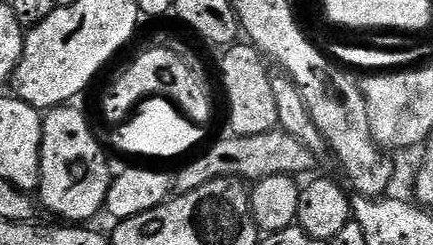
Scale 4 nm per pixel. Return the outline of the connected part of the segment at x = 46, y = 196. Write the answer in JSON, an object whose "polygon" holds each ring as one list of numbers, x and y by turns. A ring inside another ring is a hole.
{"polygon":[[75,105,53,107,43,115,43,140,41,141,41,157,39,158,39,185,37,199,55,215,60,215,60,220,71,225,83,225,94,217,98,211,102,212,107,205,107,194,111,188,113,170,107,164,107,155,103,152,101,144,95,140,87,119,75,108]]}

